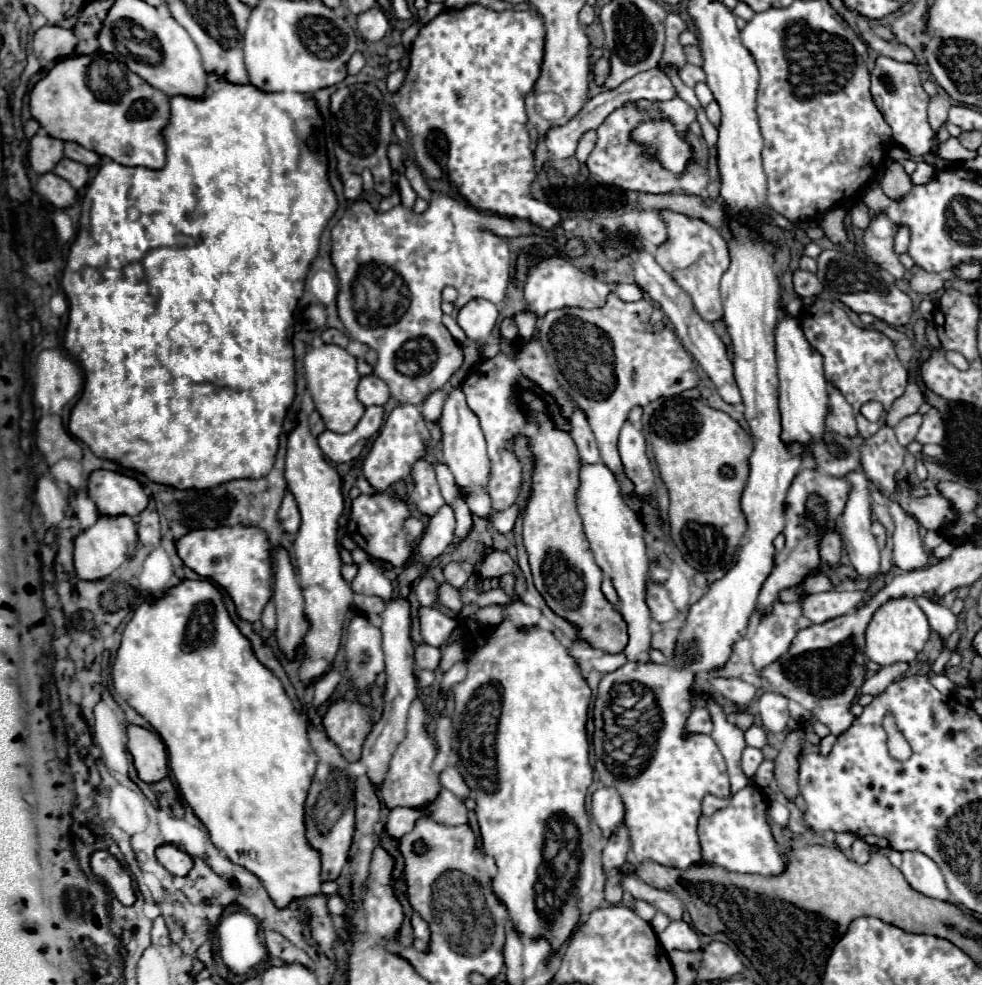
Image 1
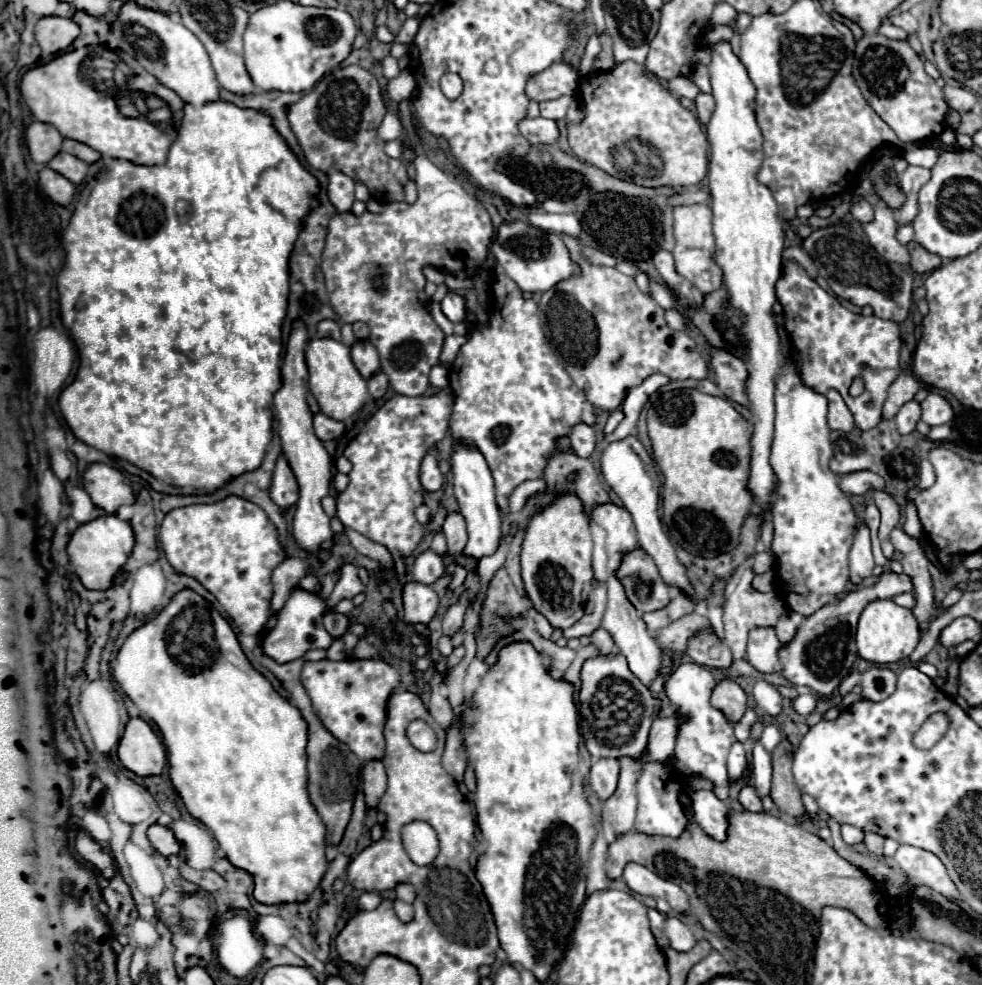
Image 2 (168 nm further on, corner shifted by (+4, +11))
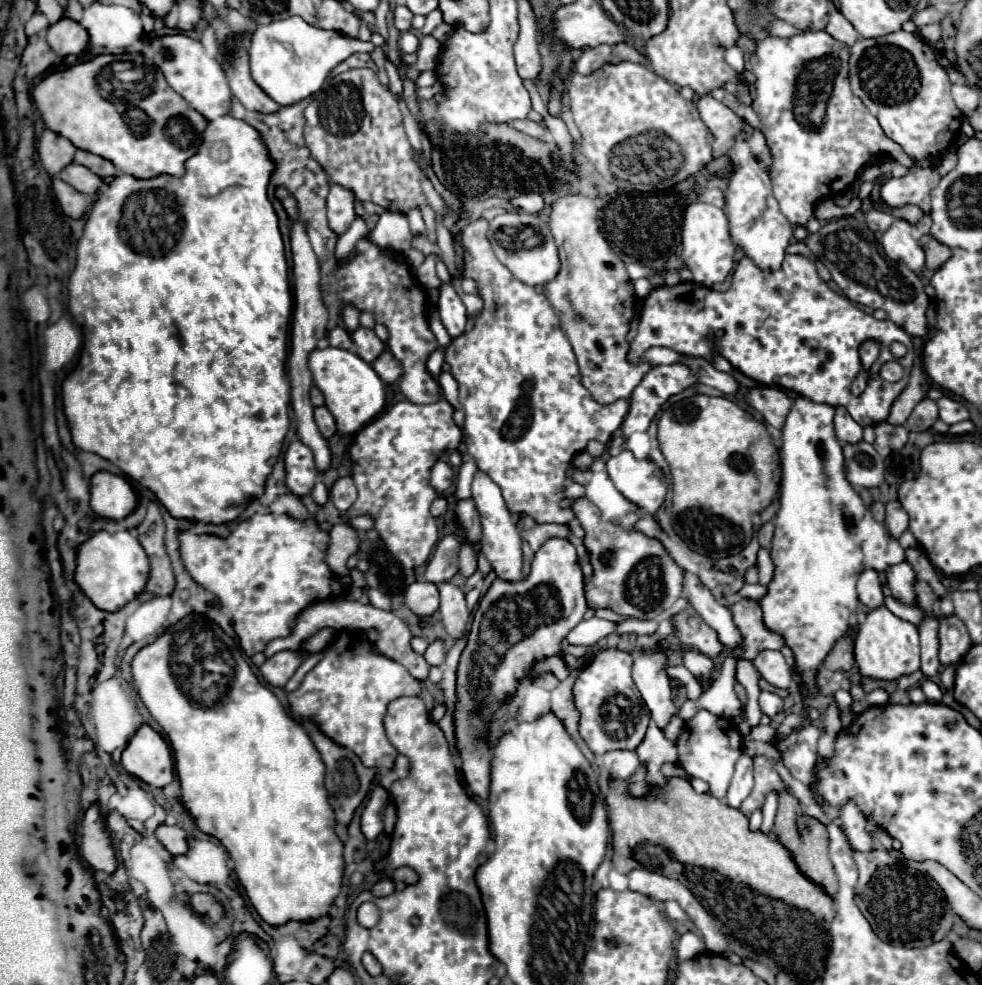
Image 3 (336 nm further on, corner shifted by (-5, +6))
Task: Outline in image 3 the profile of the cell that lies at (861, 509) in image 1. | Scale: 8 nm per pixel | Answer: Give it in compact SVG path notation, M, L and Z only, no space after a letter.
M864 570L860 574L860 578L858 578L858 598L870 610L880 608L884 604L880 578L878 578L878 574L874 570Z

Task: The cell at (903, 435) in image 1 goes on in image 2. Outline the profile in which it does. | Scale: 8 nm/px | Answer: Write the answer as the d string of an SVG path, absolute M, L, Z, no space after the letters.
M915 399L909 401L909 403L905 403L905 405L899 409L899 413L895 415L897 431L899 431L901 435L909 435L909 433L915 429L919 417L921 417L921 407L919 407L919 403L917 403Z

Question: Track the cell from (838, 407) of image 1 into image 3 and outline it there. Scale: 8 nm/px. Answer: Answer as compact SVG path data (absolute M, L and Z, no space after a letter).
M838 406L836 416L834 416L834 428L836 428L836 438L846 444L858 444L862 440L862 426L848 416L846 408Z

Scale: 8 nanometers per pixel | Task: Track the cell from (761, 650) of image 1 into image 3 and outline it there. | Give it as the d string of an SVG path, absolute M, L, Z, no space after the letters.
M766 650L764 654L760 652L760 656L754 658L754 666L766 678L768 684L776 688L784 688L784 690L790 688L790 682L792 682L790 668L780 652L776 650Z

